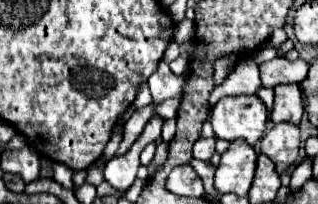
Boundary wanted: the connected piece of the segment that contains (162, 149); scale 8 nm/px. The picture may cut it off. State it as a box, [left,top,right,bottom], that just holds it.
[147,141,169,179]

